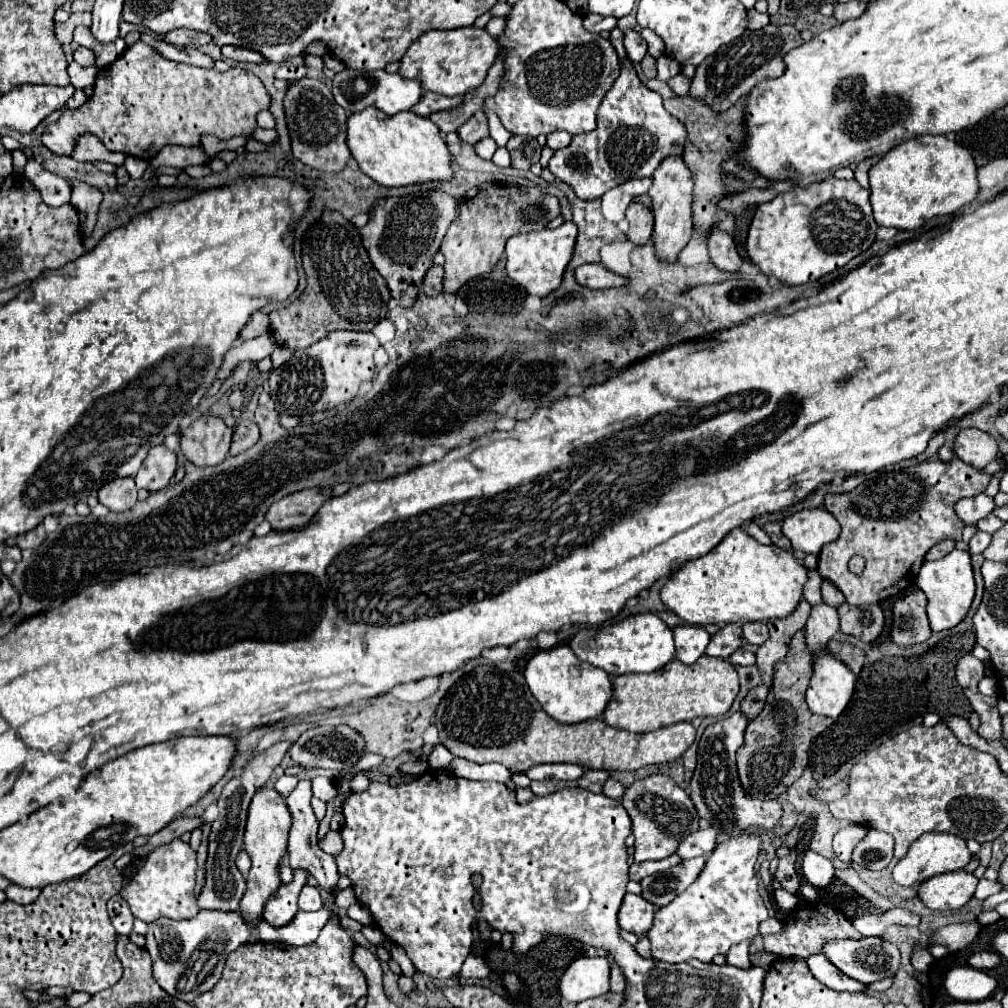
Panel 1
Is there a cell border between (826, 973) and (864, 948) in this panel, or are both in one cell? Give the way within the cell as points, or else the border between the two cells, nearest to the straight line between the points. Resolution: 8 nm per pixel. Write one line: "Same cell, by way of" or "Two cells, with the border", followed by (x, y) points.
Two cells, with the border (820, 952), (841, 973), (858, 982), (869, 984)

